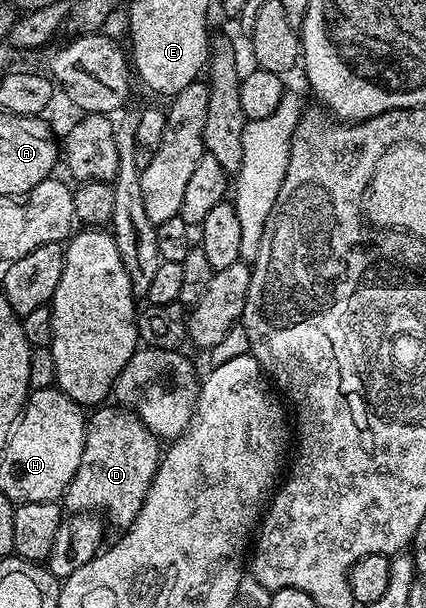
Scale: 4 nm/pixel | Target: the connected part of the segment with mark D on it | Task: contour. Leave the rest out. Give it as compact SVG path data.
M105 403L88 414L83 459L65 489L63 505L70 514L100 511L110 526L118 525L124 531L139 515L157 474L159 441L134 412L114 408Z

